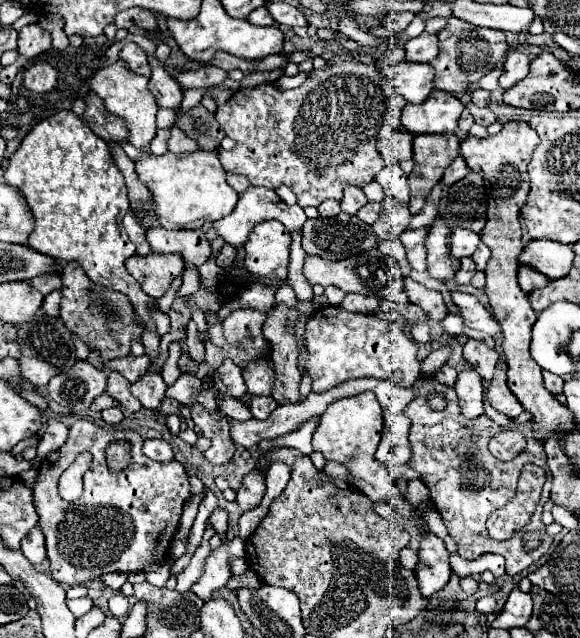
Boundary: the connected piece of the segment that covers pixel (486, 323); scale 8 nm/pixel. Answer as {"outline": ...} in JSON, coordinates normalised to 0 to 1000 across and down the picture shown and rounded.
{"outline":[[[779,456],[779,475],[793,484],[793,497],[800,500],[800,509],[810,516],[824,516],[834,519],[848,528],[862,525],[862,509],[852,503],[852,497],[845,494],[845,487],[838,487],[828,472],[810,462],[810,459],[797,459],[797,456]]]}

